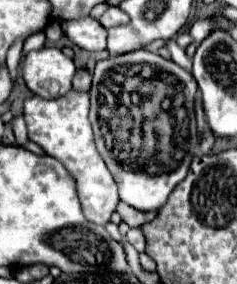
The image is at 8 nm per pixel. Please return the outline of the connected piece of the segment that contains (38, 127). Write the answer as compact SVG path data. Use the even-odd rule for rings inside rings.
M76 89L68 91L64 97L58 99L42 99L38 95L32 95L24 101L24 121L28 127L28 139L38 143L46 155L62 161L64 167L68 167L68 171L72 171L72 175L82 181L84 217L96 225L106 225L116 211L120 199L116 183L100 153L96 151L92 127L88 121L88 107L88 93Z

